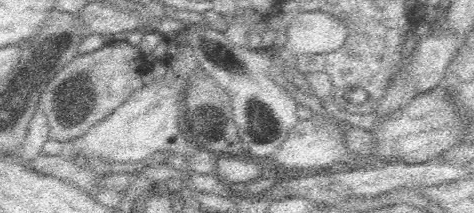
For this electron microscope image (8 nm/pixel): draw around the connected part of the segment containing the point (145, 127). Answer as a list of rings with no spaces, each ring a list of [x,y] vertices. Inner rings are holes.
[[[169,70],[165,75],[136,89],[115,113],[103,123],[91,127],[81,139],[73,141],[81,153],[97,155],[111,161],[145,161],[157,151],[171,151],[185,155],[188,141],[179,136],[179,120],[185,113],[185,79]]]

